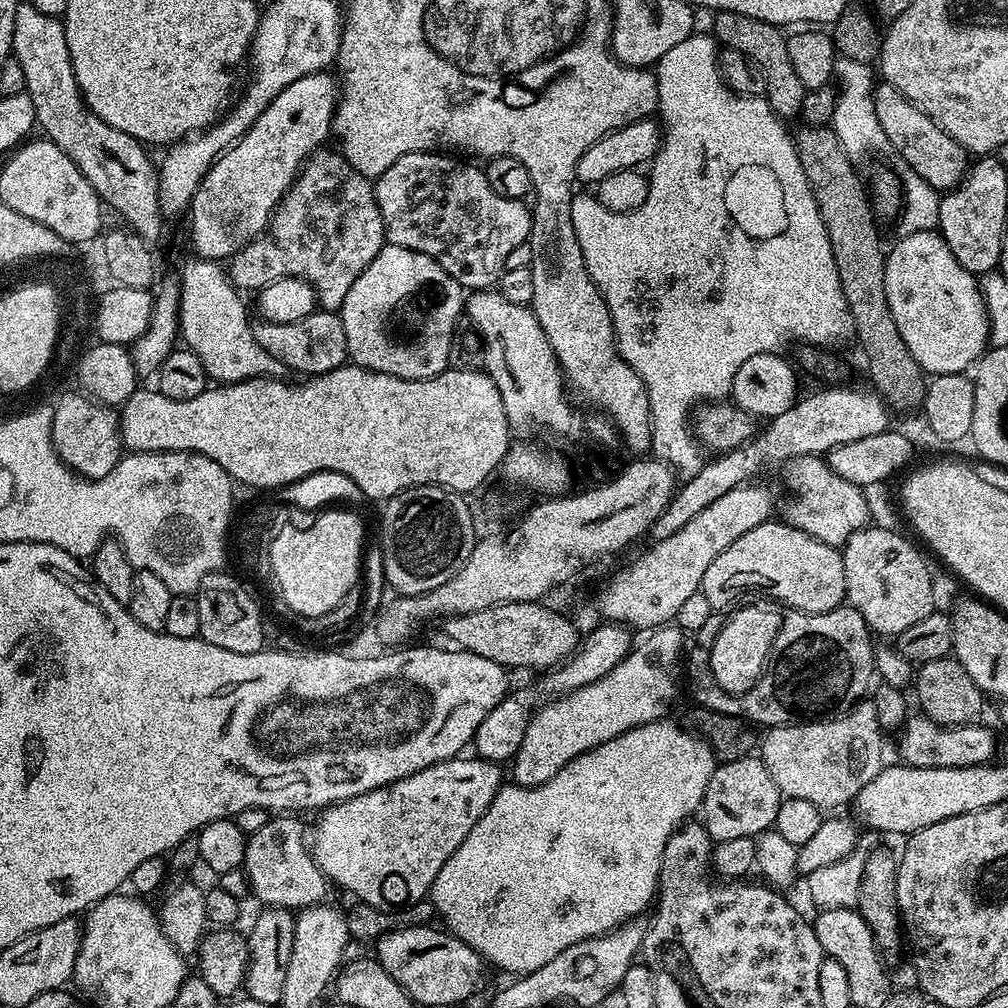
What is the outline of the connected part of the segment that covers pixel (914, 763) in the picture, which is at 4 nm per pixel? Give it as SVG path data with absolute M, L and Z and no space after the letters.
M923 714L909 715L899 729L899 759L914 768L965 768L989 763L996 752L996 736L984 725L956 724L946 728Z

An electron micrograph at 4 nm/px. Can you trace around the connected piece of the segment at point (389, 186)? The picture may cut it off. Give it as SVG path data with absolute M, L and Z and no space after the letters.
M439 152L402 154L390 170L375 177L374 187L387 243L426 254L465 290L488 290L503 274L508 255L526 243L532 229L532 213L524 200L502 198L502 194L490 186L487 171L472 164L475 163Z

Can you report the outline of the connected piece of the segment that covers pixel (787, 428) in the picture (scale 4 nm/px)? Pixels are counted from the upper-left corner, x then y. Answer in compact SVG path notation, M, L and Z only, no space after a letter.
M828 386L821 392L812 392L809 396L801 395L796 403L785 410L783 414L771 417L764 429L759 429L751 440L745 440L734 450L713 455L704 463L702 470L694 474L694 478L683 481L677 487L672 501L662 510L662 514L654 522L650 533L653 541L662 538L670 538L677 530L682 530L686 522L690 522L710 502L718 502L722 494L740 487L742 484L755 481L759 472L767 468L783 466L788 461L798 456L820 456L834 446L845 446L848 442L855 442L858 438L869 437L874 434L882 434L890 428L888 415L890 409L884 403L879 392L864 388L836 388L840 386Z

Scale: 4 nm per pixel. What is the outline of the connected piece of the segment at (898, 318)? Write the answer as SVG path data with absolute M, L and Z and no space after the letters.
M918 230L904 232L901 240L893 248L887 249L886 266L886 302L890 302L890 314L894 314L894 326L902 334L902 342L914 354L918 366L932 376L967 373L984 355L990 344L988 330L988 307L984 295L980 292L980 281L946 246L939 231Z

